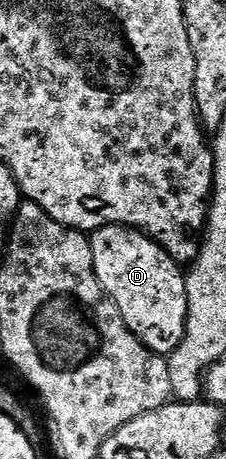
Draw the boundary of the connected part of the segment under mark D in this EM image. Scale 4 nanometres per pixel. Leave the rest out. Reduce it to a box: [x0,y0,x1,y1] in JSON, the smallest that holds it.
[90,225,188,353]

